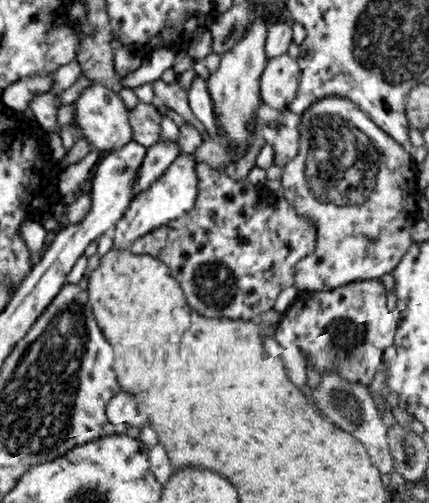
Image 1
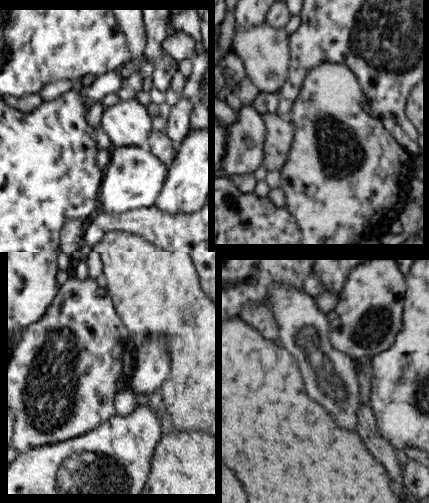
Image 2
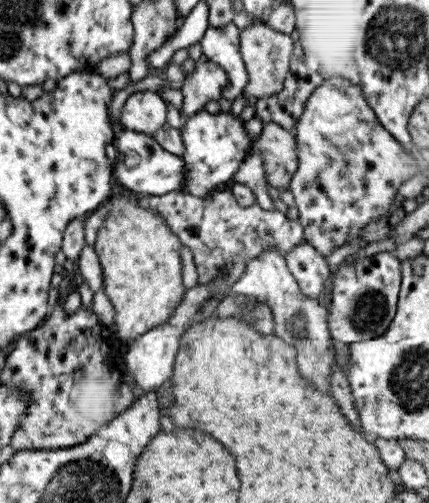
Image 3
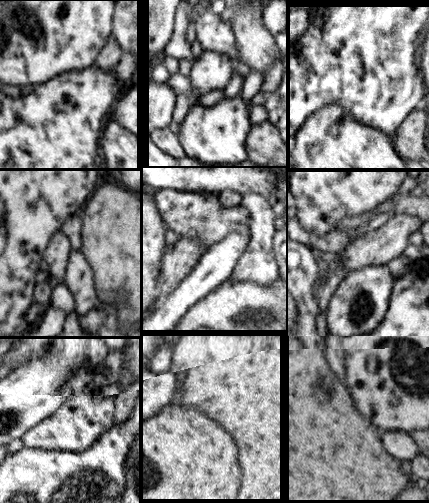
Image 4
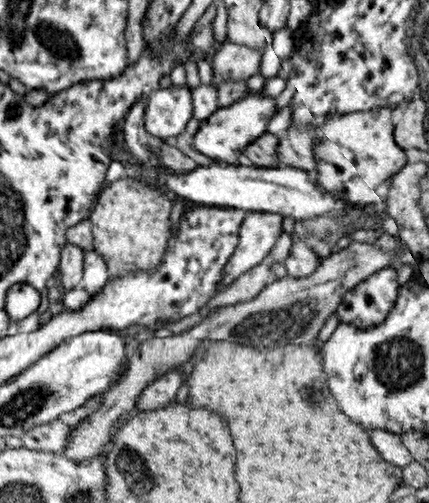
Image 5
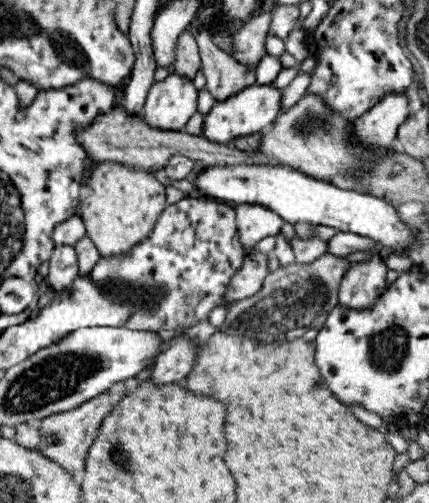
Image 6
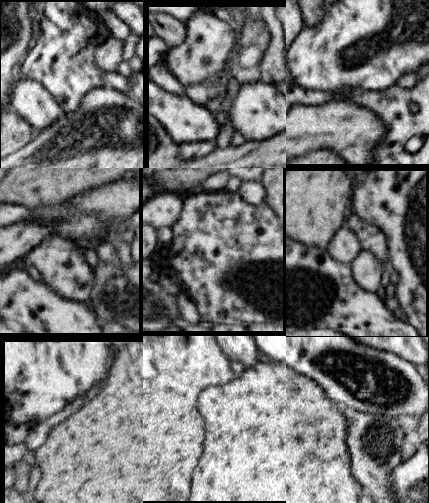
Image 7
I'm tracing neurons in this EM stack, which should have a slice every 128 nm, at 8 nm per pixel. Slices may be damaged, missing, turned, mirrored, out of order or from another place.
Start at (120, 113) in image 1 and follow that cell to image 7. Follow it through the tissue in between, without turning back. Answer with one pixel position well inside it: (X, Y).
(260, 111)

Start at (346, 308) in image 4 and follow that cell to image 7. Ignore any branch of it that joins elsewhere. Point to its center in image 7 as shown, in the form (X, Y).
(66, 272)

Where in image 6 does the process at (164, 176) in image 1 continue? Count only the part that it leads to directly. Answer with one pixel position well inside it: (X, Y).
(251, 111)

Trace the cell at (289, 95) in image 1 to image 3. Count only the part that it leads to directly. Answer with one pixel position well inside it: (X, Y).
(265, 53)

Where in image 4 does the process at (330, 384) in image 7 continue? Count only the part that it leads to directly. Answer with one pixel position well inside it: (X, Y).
(18, 405)

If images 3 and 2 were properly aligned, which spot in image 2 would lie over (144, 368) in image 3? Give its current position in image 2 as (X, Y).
(151, 359)

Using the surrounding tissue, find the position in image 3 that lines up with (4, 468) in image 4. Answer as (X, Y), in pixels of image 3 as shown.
(0, 465)

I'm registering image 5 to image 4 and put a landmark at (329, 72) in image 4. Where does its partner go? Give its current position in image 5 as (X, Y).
(330, 59)

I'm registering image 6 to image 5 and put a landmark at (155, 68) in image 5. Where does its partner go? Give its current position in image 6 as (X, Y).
(151, 62)

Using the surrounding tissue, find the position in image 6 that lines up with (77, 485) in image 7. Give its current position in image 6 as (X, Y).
(355, 479)

